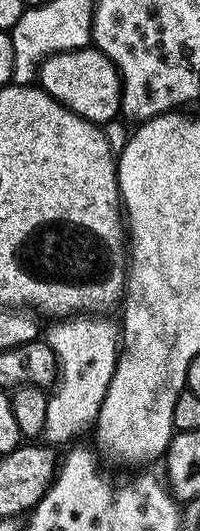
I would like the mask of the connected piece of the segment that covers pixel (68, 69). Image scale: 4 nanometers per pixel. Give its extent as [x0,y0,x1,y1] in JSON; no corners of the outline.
[39,47,121,127]

